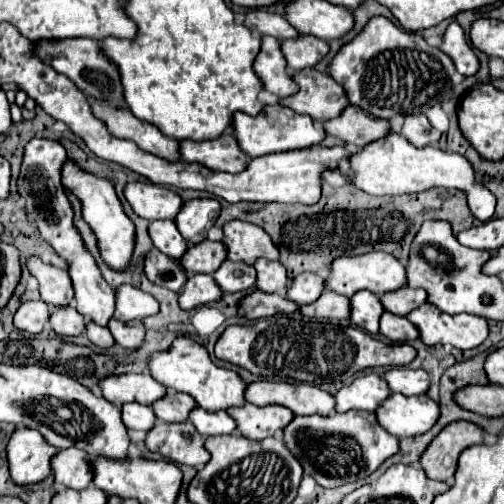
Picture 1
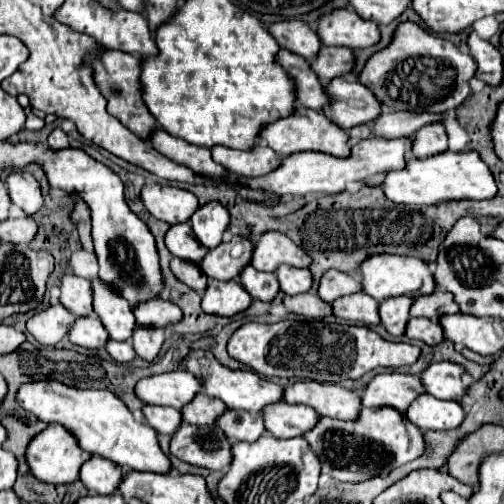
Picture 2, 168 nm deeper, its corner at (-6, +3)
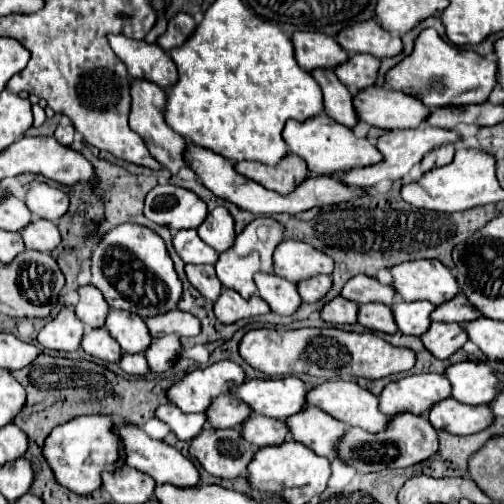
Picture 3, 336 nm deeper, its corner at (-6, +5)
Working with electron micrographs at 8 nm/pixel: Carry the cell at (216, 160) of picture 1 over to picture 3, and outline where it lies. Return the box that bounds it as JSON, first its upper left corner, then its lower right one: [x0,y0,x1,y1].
[234,155,306,193]

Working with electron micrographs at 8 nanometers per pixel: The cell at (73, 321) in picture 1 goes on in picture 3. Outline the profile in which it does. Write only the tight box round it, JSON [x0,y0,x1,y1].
[82,327,122,361]

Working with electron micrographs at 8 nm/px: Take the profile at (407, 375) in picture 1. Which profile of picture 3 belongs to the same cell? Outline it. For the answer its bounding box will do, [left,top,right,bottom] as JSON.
[444,363,502,405]

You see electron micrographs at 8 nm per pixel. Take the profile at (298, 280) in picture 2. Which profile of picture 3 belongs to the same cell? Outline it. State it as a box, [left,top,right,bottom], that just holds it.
[296,275,330,303]

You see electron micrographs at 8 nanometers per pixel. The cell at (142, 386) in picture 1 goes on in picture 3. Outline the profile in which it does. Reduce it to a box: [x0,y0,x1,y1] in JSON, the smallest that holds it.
[166,361,246,413]

